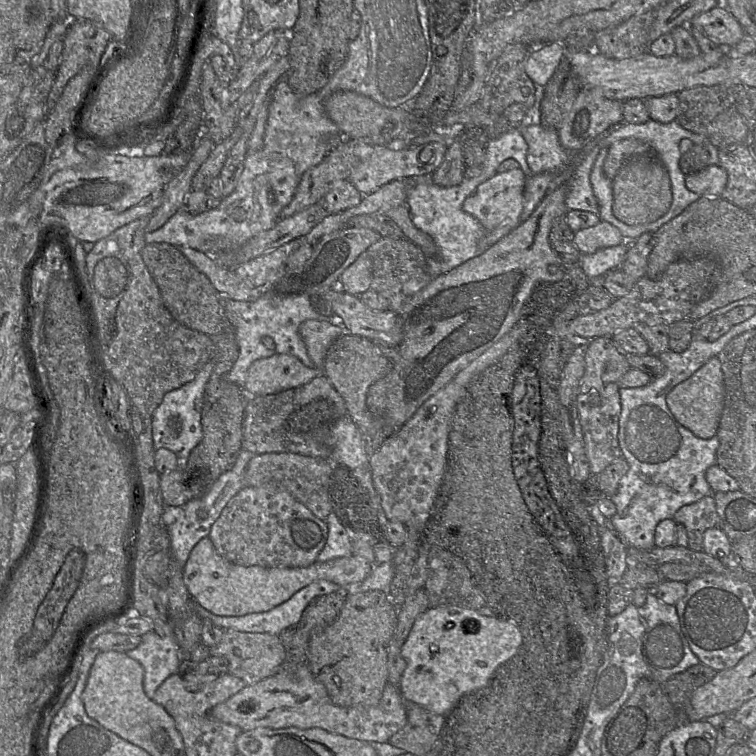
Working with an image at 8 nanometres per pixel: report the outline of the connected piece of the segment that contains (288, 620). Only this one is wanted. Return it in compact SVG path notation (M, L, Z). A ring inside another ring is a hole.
M323 579L317 580L305 586L304 588L300 589L288 600L272 608L271 610L268 610L265 612L250 613L243 616L215 615L212 612L200 606L195 601L193 602L193 609L194 609L194 612L202 620L210 620L214 625L218 626L219 628L222 628L223 630L233 629L241 632L269 633L269 634L279 635L285 629L299 622L304 609L309 605L309 603L313 599L325 594L332 593L338 590L339 588L340 586L333 582L323 580Z

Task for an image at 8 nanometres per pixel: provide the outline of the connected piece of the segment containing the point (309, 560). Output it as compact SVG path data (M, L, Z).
M277 481L243 487L226 505L211 527L209 537L228 561L264 567L306 567L317 561L328 527Z

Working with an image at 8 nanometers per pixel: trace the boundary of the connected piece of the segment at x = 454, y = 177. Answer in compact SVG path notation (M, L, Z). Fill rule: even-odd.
M464 128L462 133L454 140L454 142L448 147L447 153L445 155L444 161L440 165L440 167L433 173L431 174L431 180L433 181L434 184L442 186L442 187L451 187L460 184L465 175L465 169L466 169L466 163L465 163L465 158L464 158L464 147L462 145L462 134L467 130L468 128Z

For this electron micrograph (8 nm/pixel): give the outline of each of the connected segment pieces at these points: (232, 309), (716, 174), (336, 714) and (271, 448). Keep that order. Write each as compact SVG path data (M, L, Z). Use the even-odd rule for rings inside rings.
M264 292L253 301L241 301L234 299L223 299L223 311L226 319L233 327L236 341L239 347L239 355L232 369L227 374L227 380L234 383L242 390L246 383L248 371L251 365L262 358L275 354L288 354L298 358L305 366L316 368L309 358L307 348L300 334L300 325L307 320L327 321L342 329L343 335L351 332L346 328L343 319L338 315L323 316L313 307L308 295L283 296L275 292ZM263 337L269 337L274 342L274 349L268 349L262 342Z
M711 164L699 172L685 175L685 184L701 197L721 198L727 184L727 172L721 166Z
M299 664L287 669L280 669L276 674L244 687L226 701L215 705L209 711L209 717L237 726L242 731L253 730L259 727L273 729L288 727L300 729L321 728L330 733L343 735L348 738L377 743L389 742L390 738L407 723L405 700L397 686L388 682L384 687L380 701L374 706L342 707L335 705L331 701L325 686L314 678L308 664Z
M324 375L317 376L307 384L279 393L248 396L241 449L255 455L290 452L329 459L331 449L324 443L324 439L335 422L343 416L347 416L345 402Z

